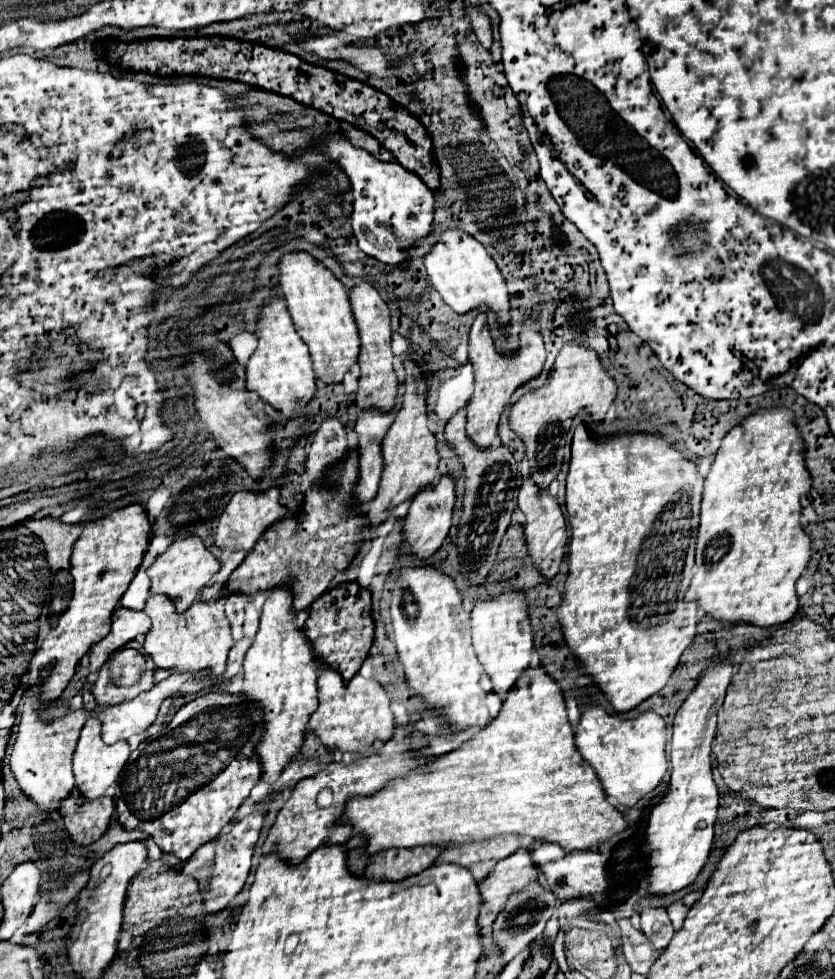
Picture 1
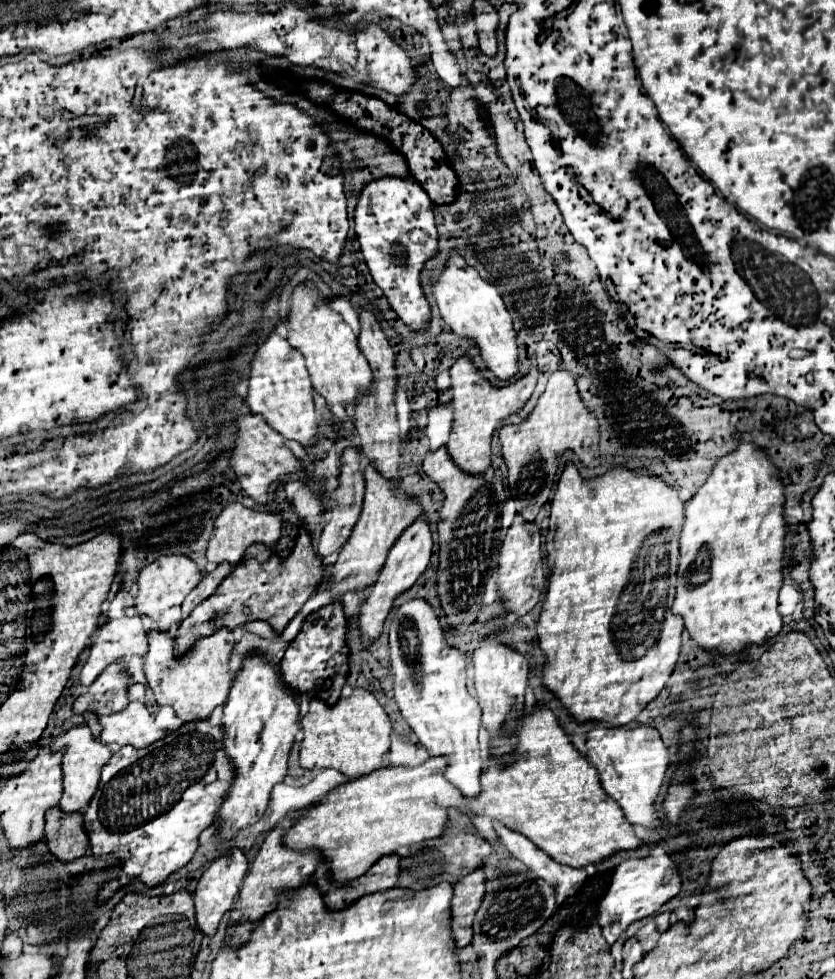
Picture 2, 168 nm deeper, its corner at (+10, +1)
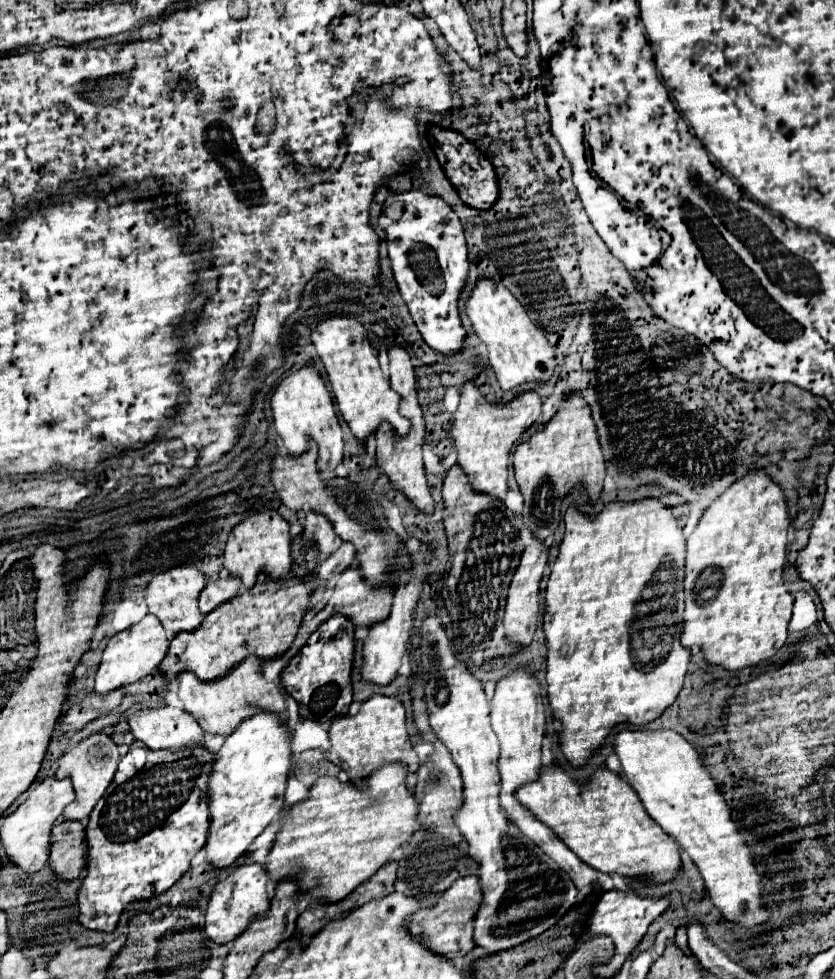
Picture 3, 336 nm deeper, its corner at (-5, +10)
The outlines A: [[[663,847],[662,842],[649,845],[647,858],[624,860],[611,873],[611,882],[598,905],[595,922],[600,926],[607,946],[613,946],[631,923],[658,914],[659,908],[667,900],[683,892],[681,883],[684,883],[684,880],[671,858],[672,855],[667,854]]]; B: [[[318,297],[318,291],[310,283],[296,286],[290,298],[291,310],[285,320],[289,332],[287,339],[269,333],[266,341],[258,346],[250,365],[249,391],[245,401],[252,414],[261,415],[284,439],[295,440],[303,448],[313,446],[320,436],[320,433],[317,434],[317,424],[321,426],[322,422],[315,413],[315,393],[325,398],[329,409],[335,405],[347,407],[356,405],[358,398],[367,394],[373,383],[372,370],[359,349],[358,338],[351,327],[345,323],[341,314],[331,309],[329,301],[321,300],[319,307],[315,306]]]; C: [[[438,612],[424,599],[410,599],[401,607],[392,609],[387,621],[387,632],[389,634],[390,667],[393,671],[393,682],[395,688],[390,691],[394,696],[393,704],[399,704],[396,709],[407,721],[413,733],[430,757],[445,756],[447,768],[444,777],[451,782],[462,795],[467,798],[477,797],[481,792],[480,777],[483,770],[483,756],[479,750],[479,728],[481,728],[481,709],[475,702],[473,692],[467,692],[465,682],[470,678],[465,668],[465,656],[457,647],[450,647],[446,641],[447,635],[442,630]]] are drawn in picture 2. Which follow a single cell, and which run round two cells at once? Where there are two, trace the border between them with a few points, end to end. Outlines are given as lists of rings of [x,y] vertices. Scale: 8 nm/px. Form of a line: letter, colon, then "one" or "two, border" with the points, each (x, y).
A: one
B: two, border (285, 339), (305, 360), (309, 379), (315, 392)
C: one

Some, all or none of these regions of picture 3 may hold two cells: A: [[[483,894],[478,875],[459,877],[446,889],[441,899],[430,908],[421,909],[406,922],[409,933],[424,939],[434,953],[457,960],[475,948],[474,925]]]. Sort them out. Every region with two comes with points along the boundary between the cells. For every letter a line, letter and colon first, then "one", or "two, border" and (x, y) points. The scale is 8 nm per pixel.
A: one

